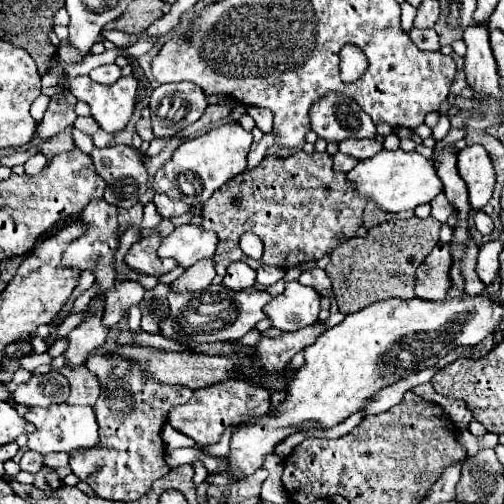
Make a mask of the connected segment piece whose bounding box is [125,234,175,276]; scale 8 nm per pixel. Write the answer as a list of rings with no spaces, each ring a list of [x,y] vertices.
[[[153,234],[149,238],[143,238],[139,242],[135,242],[129,252],[125,254],[125,264],[141,274],[149,274],[149,276],[161,276],[167,274],[169,270],[173,270],[175,262],[173,260],[159,260],[157,258],[157,248],[161,244],[161,236]]]

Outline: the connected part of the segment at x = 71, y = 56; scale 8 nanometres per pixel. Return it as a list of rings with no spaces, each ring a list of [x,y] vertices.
[[[63,42],[63,44],[59,46],[57,56],[59,56],[65,64],[71,64],[71,66],[81,64],[81,62],[83,62],[83,58],[85,58],[85,56],[81,56],[81,54],[79,54],[79,50],[77,50],[75,46],[71,46],[71,44],[67,44],[67,42]]]

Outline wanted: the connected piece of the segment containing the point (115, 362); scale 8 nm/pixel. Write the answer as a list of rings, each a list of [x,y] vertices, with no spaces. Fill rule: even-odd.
[[[125,312],[123,318],[117,322],[119,334],[115,338],[115,350],[109,352],[109,354],[91,356],[87,360],[87,364],[85,364],[87,370],[97,376],[99,386],[101,386],[99,400],[93,406],[95,418],[97,418],[97,424],[99,424],[99,446],[93,446],[93,448],[87,448],[87,450],[75,450],[75,452],[71,452],[71,460],[69,460],[69,466],[71,466],[73,474],[81,482],[87,482],[95,490],[95,494],[99,498],[123,500],[123,502],[139,500],[151,488],[151,484],[157,478],[161,478],[161,476],[165,476],[169,472],[169,466],[163,460],[165,458],[165,444],[161,440],[161,428],[167,422],[169,410],[179,406],[179,404],[185,404],[193,394],[189,388],[183,388],[183,386],[161,384],[161,382],[149,378],[137,364],[115,356],[123,346],[135,344],[133,332],[127,328],[127,316],[129,316],[129,312]]]

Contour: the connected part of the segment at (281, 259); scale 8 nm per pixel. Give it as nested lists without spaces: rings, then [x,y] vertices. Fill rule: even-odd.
[[[299,150],[287,158],[269,154],[255,168],[243,172],[243,176],[235,176],[235,180],[231,180],[227,188],[219,188],[219,192],[215,192],[215,196],[211,196],[207,204],[203,204],[201,228],[213,228],[219,238],[219,244],[213,256],[213,266],[219,276],[225,276],[227,266],[237,260],[247,262],[253,270],[259,270],[261,266],[275,266],[275,268],[287,270],[287,268],[293,268],[311,260],[319,260],[331,254],[339,238],[345,238],[345,240],[353,238],[357,228],[363,224],[365,204],[367,200],[357,196],[355,186],[347,180],[347,176],[333,170],[333,156],[329,152],[307,154]],[[247,230],[257,234],[265,246],[261,260],[253,260],[245,256],[239,248],[239,236]]]

